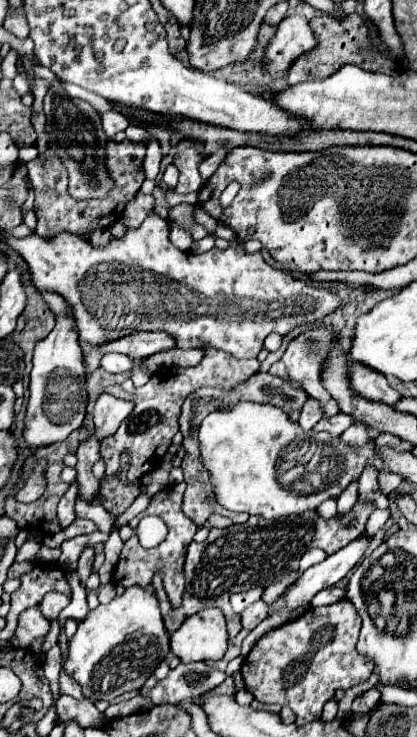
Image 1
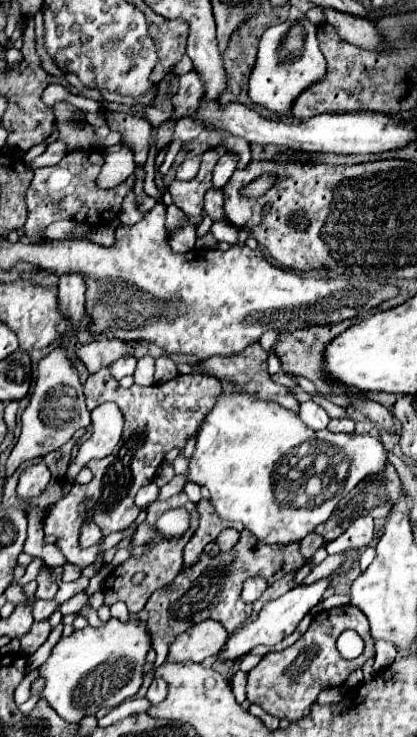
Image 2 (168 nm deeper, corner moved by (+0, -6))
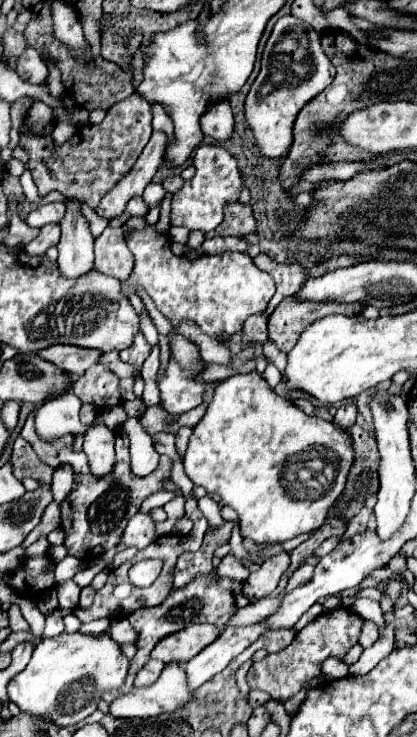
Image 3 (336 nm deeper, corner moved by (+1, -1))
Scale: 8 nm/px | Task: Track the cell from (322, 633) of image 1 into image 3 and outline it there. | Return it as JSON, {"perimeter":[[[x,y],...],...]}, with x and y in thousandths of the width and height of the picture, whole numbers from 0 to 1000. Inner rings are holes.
{"perimeter":[[[818,822],[794,830],[775,830],[746,847],[736,847],[683,882],[664,887],[640,887],[631,896],[612,898],[592,915],[597,931],[607,936],[621,934],[650,942],[650,947],[664,953],[683,953],[693,944],[712,942],[746,920],[770,917],[770,898],[779,893],[803,890],[823,896],[827,885],[856,874],[866,849],[871,849],[871,841],[856,833],[847,833],[837,825]]]}

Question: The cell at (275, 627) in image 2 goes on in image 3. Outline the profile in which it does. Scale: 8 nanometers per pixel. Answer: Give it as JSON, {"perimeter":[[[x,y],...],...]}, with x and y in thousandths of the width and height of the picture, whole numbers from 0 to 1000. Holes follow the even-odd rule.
{"perimeter":[[[631,844],[588,852],[540,852],[511,874],[501,874],[453,898],[434,901],[434,906],[448,915],[448,931],[458,936],[472,936],[487,925],[525,915],[564,890],[573,890],[631,858],[635,858]]]}

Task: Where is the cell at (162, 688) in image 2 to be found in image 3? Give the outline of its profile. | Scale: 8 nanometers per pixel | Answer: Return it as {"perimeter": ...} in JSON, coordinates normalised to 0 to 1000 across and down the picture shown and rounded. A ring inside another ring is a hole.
{"perimeter":[[[357,896],[333,912],[329,912],[329,917],[324,917],[324,931],[329,934],[343,934],[343,931],[362,931],[376,920],[381,920],[381,915],[386,915],[386,909],[391,909],[391,898],[376,898],[376,896]]]}

